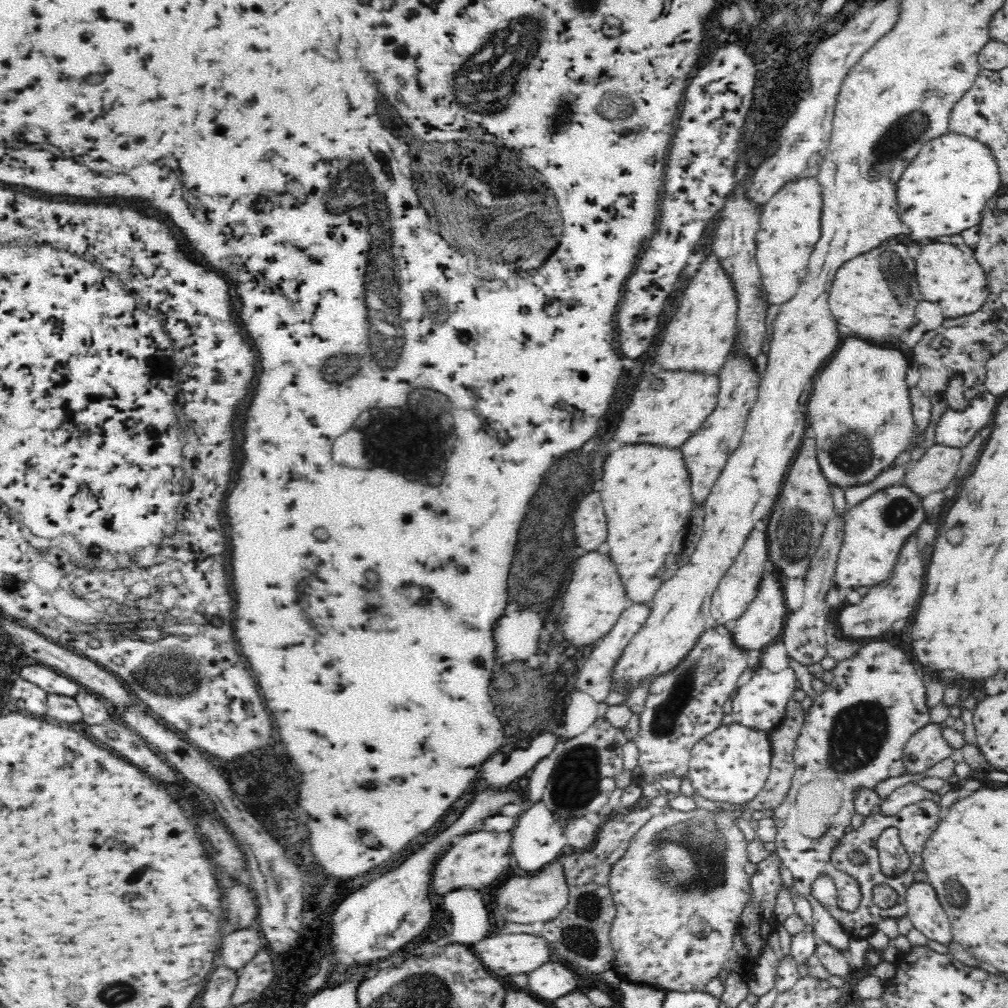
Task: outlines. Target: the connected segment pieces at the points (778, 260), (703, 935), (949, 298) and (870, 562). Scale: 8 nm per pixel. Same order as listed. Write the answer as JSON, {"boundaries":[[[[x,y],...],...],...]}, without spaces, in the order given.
{"boundaries":[[[[815,177],[800,178],[784,184],[771,200],[763,204],[756,236],[756,260],[768,302],[781,305],[796,296],[800,280],[806,276],[808,258],[822,236],[822,208],[822,188]]],[[[668,808],[655,810],[654,816],[632,837],[628,854],[612,866],[610,890],[618,910],[609,935],[615,950],[613,969],[621,979],[666,991],[702,992],[722,970],[735,969],[733,938],[750,898],[751,876],[744,871],[748,842],[734,822],[726,830],[726,823],[720,822],[720,813],[718,820],[714,820],[717,814],[709,813],[710,822],[716,824],[714,830],[718,836],[724,836],[724,842],[713,840],[707,845],[708,850],[704,850],[680,846],[676,836],[671,836],[670,824],[685,825],[689,813]]],[[[930,244],[924,246],[916,258],[916,278],[924,300],[940,304],[946,318],[968,316],[984,308],[990,294],[987,276],[974,254],[966,254],[952,244]]],[[[902,484],[876,491],[859,505],[848,508],[833,585],[847,591],[883,583],[894,570],[906,538],[924,522],[926,511],[924,500]]]]}

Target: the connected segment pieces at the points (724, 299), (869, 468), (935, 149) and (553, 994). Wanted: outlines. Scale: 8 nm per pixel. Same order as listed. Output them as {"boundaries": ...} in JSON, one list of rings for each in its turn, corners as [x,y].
{"boundaries":[[[[715,254],[700,264],[700,270],[688,282],[682,302],[670,318],[662,344],[656,350],[659,369],[666,370],[698,370],[706,374],[718,374],[724,366],[736,334],[738,322],[738,297],[734,290],[732,277],[722,268],[720,259]]],[[[848,338],[842,342],[822,374],[815,376],[816,380],[813,379],[814,392],[807,404],[806,421],[816,434],[819,468],[831,484],[841,486],[842,489],[854,484],[866,484],[874,480],[884,468],[900,461],[909,448],[915,429],[909,390],[915,375],[910,355],[906,356],[894,348],[880,348],[856,338]]],[[[949,130],[925,142],[898,184],[900,220],[912,230],[910,238],[952,236],[978,224],[988,200],[1003,186],[998,170],[992,149],[971,136]]],[[[555,959],[527,975],[530,980],[525,990],[542,1001],[556,1000],[577,990],[578,978],[574,969]]]]}

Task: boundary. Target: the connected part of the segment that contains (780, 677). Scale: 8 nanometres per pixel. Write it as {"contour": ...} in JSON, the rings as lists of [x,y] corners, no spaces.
{"contour":[[[765,667],[755,669],[754,678],[745,686],[740,686],[732,696],[732,716],[738,724],[751,729],[768,731],[776,727],[784,718],[786,704],[796,689],[796,674],[787,667],[778,672],[770,672]]]}

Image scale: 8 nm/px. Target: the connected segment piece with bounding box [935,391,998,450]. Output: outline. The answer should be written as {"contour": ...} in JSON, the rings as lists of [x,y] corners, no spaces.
{"contour":[[[984,391],[961,410],[948,407],[935,427],[938,444],[961,450],[990,422],[998,398]]]}

